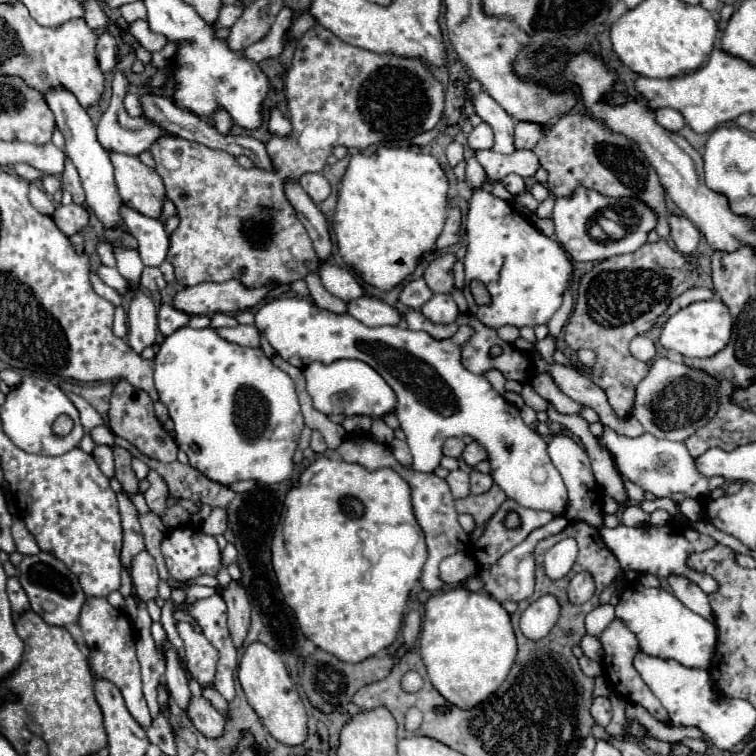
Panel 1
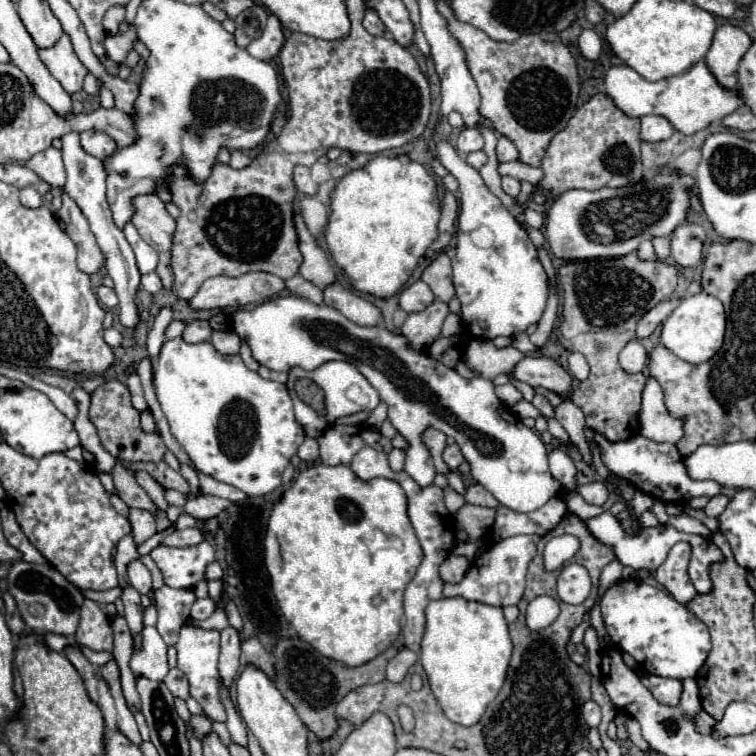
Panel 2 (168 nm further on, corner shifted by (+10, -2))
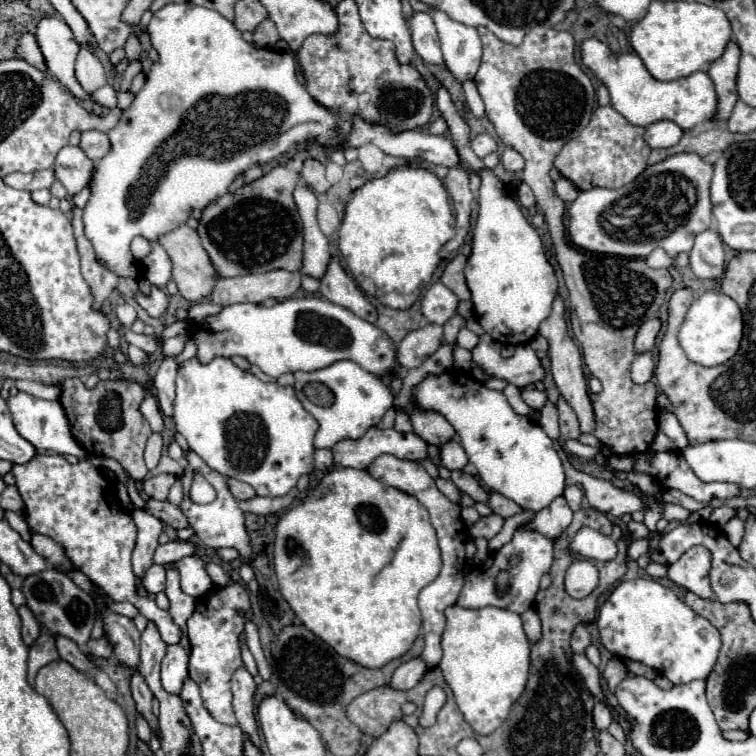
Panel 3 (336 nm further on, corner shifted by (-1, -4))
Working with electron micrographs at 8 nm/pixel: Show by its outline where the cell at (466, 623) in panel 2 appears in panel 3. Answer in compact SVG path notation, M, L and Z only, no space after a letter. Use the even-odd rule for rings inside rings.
M450 605L444 613L444 655L438 667L442 669L442 675L450 685L466 723L478 735L490 735L504 723L512 703L524 691L530 667L530 641L522 629L520 615L508 609L466 609L460 605Z

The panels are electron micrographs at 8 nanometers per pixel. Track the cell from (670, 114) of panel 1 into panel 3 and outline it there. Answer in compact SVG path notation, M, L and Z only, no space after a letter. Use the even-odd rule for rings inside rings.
M656 121L646 127L646 143L652 149L662 149L662 147L674 147L682 139L684 131L674 123L674 121Z

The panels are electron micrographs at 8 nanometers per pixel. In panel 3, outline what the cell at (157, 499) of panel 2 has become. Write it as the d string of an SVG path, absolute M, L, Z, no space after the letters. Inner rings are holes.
M170 473L154 475L154 477L150 477L150 479L144 479L142 489L144 489L144 493L146 493L148 497L164 501L164 499L168 497L168 491L170 491L170 487L172 487L174 481L176 481L176 477L170 475Z

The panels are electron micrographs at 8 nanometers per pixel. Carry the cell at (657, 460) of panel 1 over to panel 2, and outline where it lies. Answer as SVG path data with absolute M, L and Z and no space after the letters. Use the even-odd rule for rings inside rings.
M595 433L593 439L601 451L601 461L605 463L605 467L615 473L617 477L627 479L635 489L651 495L653 499L659 499L663 503L685 503L691 497L715 497L721 493L721 485L717 481L695 481L687 475L685 465L683 465L683 457L677 451L675 445L671 443L655 443L649 441L643 435L631 437L627 441L607 441L603 435Z

